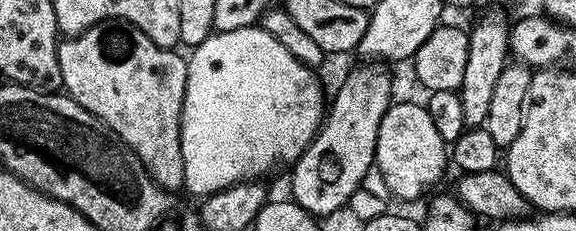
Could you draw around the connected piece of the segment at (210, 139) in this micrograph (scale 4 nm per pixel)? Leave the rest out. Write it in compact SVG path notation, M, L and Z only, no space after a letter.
M258 25L241 28L235 32L210 34L207 40L203 40L203 44L192 47L187 61L189 64L187 88L181 109L181 151L183 152L183 176L185 177L184 189L186 191L190 190L193 194L208 196L219 193L219 191L234 186L238 182L247 182L258 176L263 176L259 174L267 173L272 166L277 166L280 162L292 164L307 149L320 130L323 115L327 110L327 98L321 95L321 86L317 83L316 76L313 75L316 73L306 63L295 60L295 56L291 56L291 52L287 52L287 48L283 48L283 44L279 44L279 40L275 40L275 36L271 36L271 32L260 29Z

